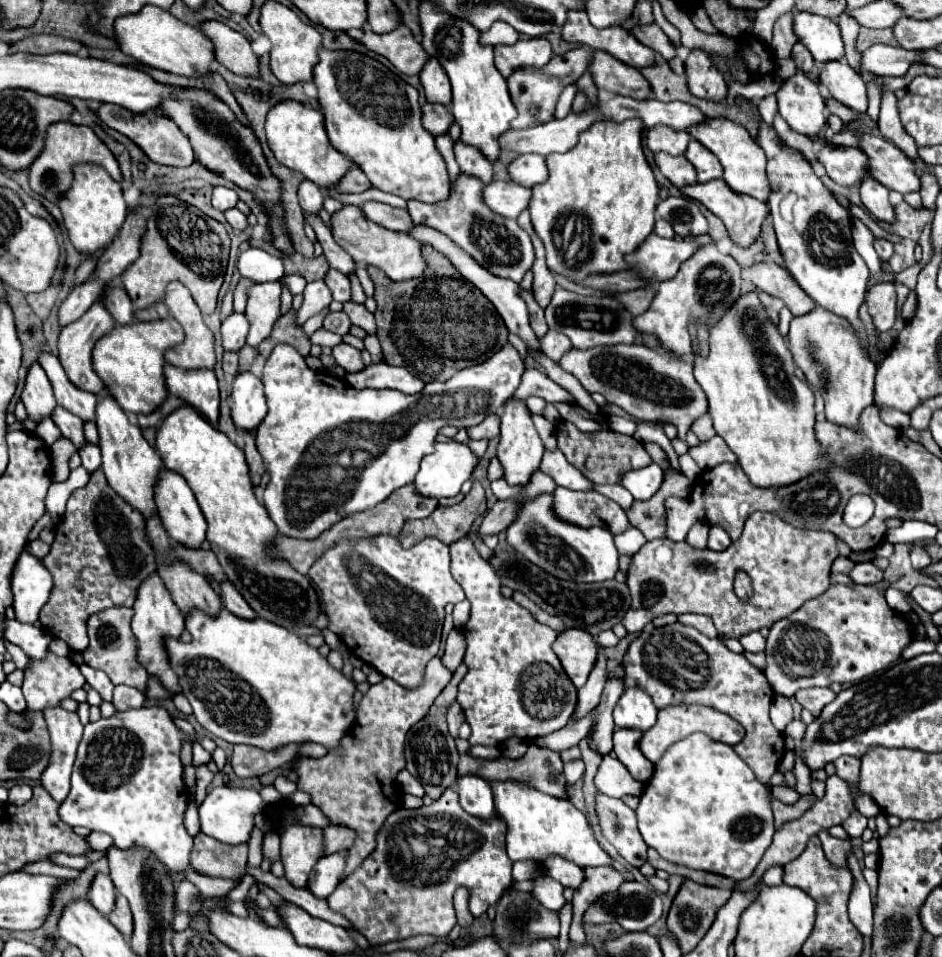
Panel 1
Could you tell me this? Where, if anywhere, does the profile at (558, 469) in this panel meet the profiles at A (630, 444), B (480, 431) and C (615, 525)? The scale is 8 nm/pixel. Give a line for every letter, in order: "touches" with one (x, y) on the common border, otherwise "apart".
A: touches (575, 466)
B: apart
C: touches (574, 490)

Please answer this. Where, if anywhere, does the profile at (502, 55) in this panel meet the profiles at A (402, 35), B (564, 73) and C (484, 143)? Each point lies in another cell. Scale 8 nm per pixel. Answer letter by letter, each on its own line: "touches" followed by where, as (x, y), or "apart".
A: apart
B: touches (530, 67)
C: touches (495, 65)

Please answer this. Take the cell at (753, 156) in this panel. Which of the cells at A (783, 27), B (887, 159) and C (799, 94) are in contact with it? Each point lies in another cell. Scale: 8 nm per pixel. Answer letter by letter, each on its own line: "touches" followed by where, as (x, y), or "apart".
A: apart
B: apart
C: apart

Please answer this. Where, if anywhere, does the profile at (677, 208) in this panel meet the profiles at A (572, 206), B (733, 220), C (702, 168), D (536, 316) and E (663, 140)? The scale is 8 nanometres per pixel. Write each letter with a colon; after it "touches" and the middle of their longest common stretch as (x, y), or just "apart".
A: touches (655, 209)
B: touches (691, 198)
C: apart
D: apart
E: apart

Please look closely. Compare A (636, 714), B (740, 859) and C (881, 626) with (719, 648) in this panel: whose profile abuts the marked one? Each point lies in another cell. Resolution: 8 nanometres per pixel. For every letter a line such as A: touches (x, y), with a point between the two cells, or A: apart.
A: touches (645, 692)
B: touches (747, 766)
C: touches (767, 680)

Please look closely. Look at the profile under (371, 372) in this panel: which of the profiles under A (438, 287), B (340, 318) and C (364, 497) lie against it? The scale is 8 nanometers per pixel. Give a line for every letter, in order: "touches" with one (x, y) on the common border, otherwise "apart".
A: touches (407, 370)
B: apart
C: touches (383, 388)

